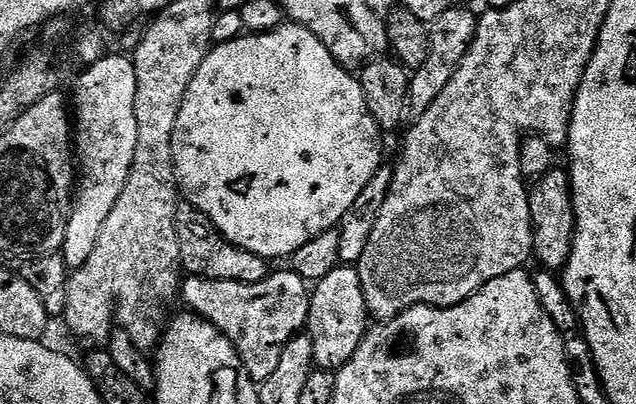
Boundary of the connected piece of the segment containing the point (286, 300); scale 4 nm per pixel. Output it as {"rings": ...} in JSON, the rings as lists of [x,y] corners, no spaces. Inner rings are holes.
{"rings":[[[289,269],[275,270],[258,284],[198,277],[198,295],[208,299],[200,299],[198,303],[206,307],[206,322],[211,323],[219,335],[234,346],[241,370],[247,376],[250,374],[258,385],[276,373],[276,365],[280,365],[280,353],[284,353],[290,340],[305,328],[310,312],[311,292],[308,284]]]}

